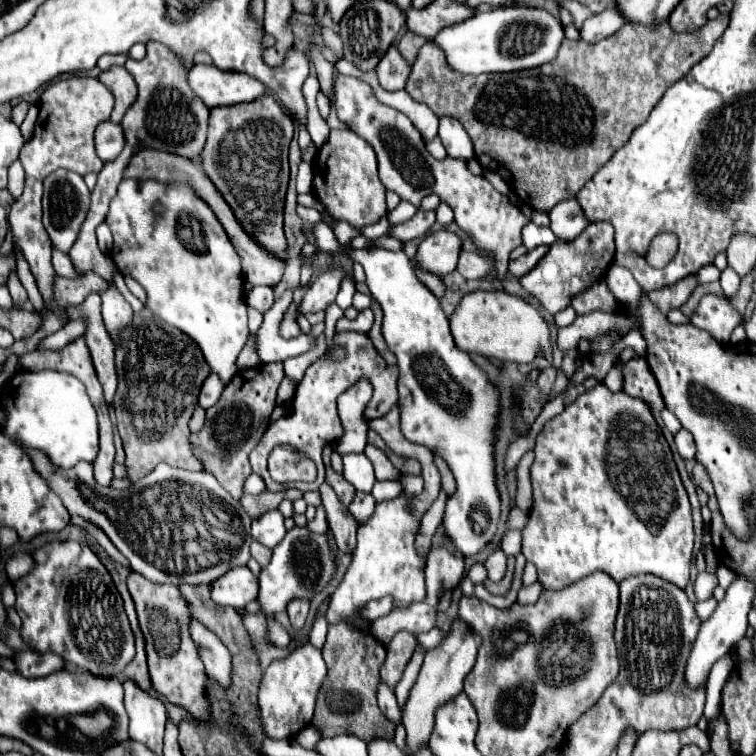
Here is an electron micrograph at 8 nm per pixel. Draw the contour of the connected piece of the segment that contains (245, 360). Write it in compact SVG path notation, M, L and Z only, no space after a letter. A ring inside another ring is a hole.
M249 337L245 349L239 353L237 357L237 367L239 369L249 369L249 367L257 367L261 365L261 359L257 355L257 347L255 347L255 337Z

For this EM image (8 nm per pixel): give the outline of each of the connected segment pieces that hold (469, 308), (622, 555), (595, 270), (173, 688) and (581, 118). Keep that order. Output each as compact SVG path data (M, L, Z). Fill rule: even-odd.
M505 291L467 293L455 307L453 315L449 317L449 323L457 349L465 353L477 353L503 363L529 363L535 355L539 355L539 351L543 351L547 361L551 361L547 323L543 321L539 311L531 307L525 299L509 295Z
M603 383L579 395L563 413L549 419L537 435L531 483L535 503L523 529L521 553L535 563L545 589L563 589L595 571L609 573L617 583L633 575L651 573L681 589L687 585L693 549L689 497L671 449L649 407L641 401L621 391L611 393ZM615 435L619 435L619 469L609 469Z
M593 223L583 229L579 237L575 237L569 243L555 241L547 255L535 265L533 271L529 271L525 277L519 279L521 287L533 295L551 315L563 311L569 307L569 297L573 293L579 293L589 285L589 281L597 281L607 275L607 269L611 267L615 253L615 241L613 241L613 225L609 223Z
M131 573L127 577L129 593L135 601L139 625L147 641L147 663L153 687L165 695L169 701L185 707L193 717L207 717L205 701L205 669L197 657L195 643L189 637L187 621L191 611L175 585L159 585L143 577L141 573Z
M719 15L693 33L673 33L669 23L655 31L627 23L613 37L593 45L565 39L557 59L551 63L525 71L477 77L453 73L453 69L445 65L441 49L429 41L421 47L405 89L415 101L423 101L433 109L433 113L451 113L457 117L475 145L475 159L485 169L499 173L529 207L539 213L549 213L559 201L575 197L575 193L613 157L613 153L629 141L633 129L649 117L667 87L685 77L695 63L709 55L715 41L727 29L727 23L729 15Z

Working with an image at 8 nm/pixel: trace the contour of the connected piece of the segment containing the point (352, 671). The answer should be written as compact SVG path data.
M339 623L329 625L323 657L329 667L329 675L317 697L315 717L311 721L321 731L321 735L335 737L347 733L357 735L365 741L371 741L375 737L393 739L395 723L385 719L377 705L379 667L387 657L385 645L381 645L375 637L369 637L369 633L353 633L353 629L349 629L345 623Z

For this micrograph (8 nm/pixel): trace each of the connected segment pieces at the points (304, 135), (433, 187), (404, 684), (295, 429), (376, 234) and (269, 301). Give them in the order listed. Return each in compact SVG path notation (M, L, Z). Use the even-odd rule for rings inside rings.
M291 114L291 119L293 119L293 121L295 121L295 123L297 123L297 125L298 125L298 128L299 128L298 143L299 143L300 150L304 151L307 149L309 144L312 142L311 137L310 137L308 131L306 130L306 127L303 124L301 124L299 119L297 119L297 117L295 115Z
M339 77L335 83L335 109L339 119L375 149L383 185L415 207L419 207L421 199L431 195L431 191L437 193L441 201L451 205L455 211L455 223L469 235L475 247L493 257L497 279L505 281L509 253L521 245L521 229L527 223L527 217L519 211L519 207L515 207L505 195L497 193L485 177L473 175L465 161L453 157L445 157L443 161L433 159L409 117L379 103L365 81L357 77Z
M417 647L417 649L415 649L409 665L407 665L401 680L394 690L401 711L408 699L409 691L417 679L423 659L425 659L425 653L427 653L427 649L423 649L423 647Z
M347 331L341 335L335 335L335 345L345 345L347 355L341 361L329 361L329 359L317 359L307 371L303 381L297 385L295 389L295 397L293 397L293 413L289 417L281 417L279 421L275 421L273 425L267 427L265 435L261 437L261 441L257 443L257 447L251 451L251 467L253 473L261 475L267 491L285 491L287 485L289 487L297 487L303 491L313 491L319 489L319 485L325 481L325 467L321 461L321 451L325 443L333 443L335 439L343 437L343 425L337 413L337 397L341 393L345 393L349 387L353 387L359 379L369 379L369 383L373 385L373 397L365 409L365 417L367 419L375 419L375 417L383 417L385 413L391 411L393 405L397 405L397 379L399 379L399 367L397 365L387 365L385 359L375 351L371 339L365 333L355 333L355 331ZM275 447L293 447L299 455L309 457L311 461L315 461L317 465L317 479L313 483L275 483L269 473L267 473L267 457Z
M383 217L381 221L377 221L377 223L371 225L371 227L363 227L363 229L361 229L361 235L365 235L367 239L379 239L379 237L385 233L385 229L389 229L387 217Z
M255 286L247 295L247 305L259 313L267 313L273 305L273 291L268 286Z

